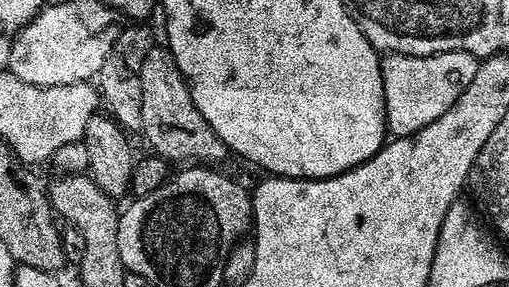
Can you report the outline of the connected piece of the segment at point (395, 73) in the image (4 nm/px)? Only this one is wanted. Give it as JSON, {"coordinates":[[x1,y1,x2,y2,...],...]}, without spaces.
{"coordinates":[[439,52,433,56,402,56,399,54,388,54,383,57,380,69,384,79,384,119,386,128,393,137,408,136,417,132,422,126,434,122,464,93,464,88,476,73,477,57,471,56,469,52]]}

